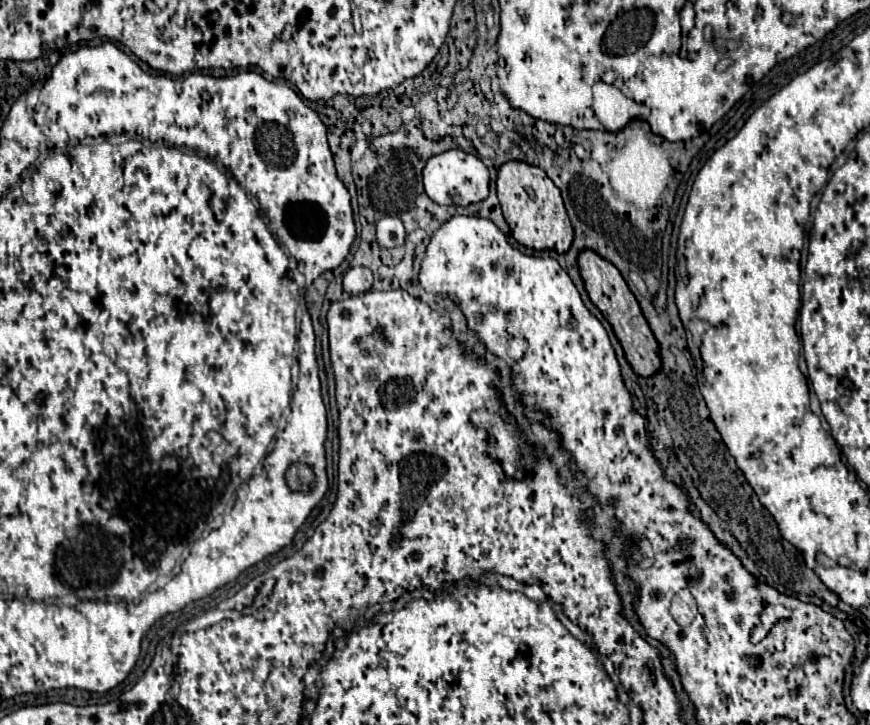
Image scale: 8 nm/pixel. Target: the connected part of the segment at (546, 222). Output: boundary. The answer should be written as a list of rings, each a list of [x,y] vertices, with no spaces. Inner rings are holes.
[[[506,162],[498,170],[496,186],[498,186],[498,200],[502,206],[504,220],[508,222],[516,242],[532,250],[556,250],[558,254],[570,250],[574,230],[568,212],[564,208],[560,190],[554,186],[554,182],[546,176],[542,168],[524,162]],[[530,190],[536,194],[534,200],[528,194]]]

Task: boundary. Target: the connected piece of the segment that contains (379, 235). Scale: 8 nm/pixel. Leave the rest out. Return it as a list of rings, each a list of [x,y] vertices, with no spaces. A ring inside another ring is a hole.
[[[384,216],[376,224],[376,242],[380,248],[393,248],[404,244],[404,226],[398,218]]]

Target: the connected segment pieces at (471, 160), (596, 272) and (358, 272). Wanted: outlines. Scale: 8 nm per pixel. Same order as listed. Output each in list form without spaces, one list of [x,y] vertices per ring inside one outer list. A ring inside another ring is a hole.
[[[458,148],[442,152],[438,156],[432,156],[424,166],[424,190],[426,194],[436,202],[444,206],[466,207],[468,204],[480,202],[488,196],[490,190],[490,176],[484,162],[472,154],[466,154]]]
[[[584,250],[578,258],[578,266],[580,266],[580,274],[582,280],[586,284],[588,296],[594,302],[594,306],[604,314],[604,318],[610,322],[616,338],[620,340],[622,348],[624,348],[624,356],[626,362],[632,366],[632,370],[642,376],[642,378],[650,378],[652,374],[660,372],[660,348],[658,342],[634,298],[634,294],[630,292],[628,284],[624,282],[622,274],[618,272],[618,268],[614,264],[610,264],[608,260],[602,260],[596,252],[592,250]]]
[[[350,268],[342,281],[343,289],[351,294],[364,292],[372,284],[372,272],[368,268]]]

